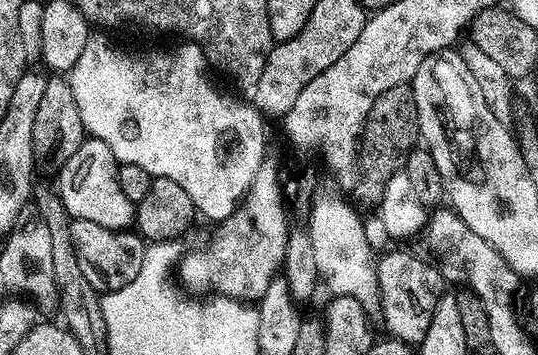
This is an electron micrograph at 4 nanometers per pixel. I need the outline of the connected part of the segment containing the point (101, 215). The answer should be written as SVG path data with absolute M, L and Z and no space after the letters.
M89 136L81 147L61 165L56 175L55 189L61 196L61 203L70 219L92 220L103 228L127 230L135 222L135 203L123 196L117 179L117 157L103 144L103 140Z

